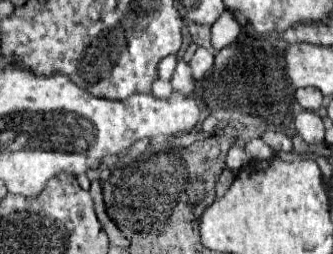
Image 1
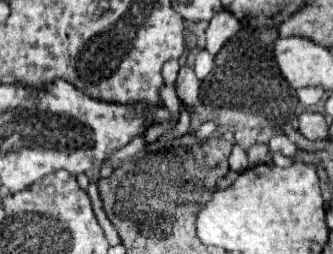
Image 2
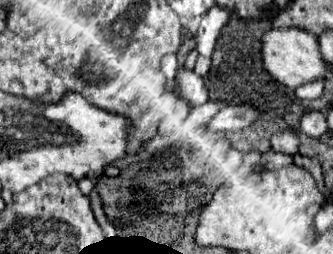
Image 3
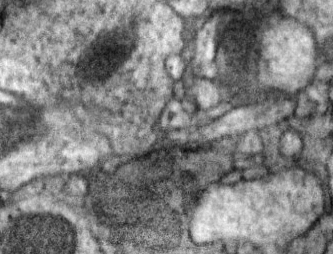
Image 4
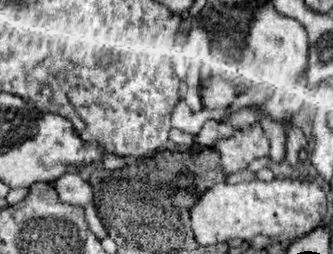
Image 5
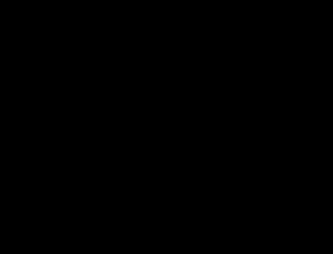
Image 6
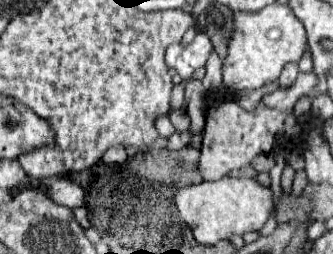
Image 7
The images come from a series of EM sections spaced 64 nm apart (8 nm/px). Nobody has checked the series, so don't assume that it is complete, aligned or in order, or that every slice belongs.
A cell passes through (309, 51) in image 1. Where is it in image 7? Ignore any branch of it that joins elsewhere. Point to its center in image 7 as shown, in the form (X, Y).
(265, 42)

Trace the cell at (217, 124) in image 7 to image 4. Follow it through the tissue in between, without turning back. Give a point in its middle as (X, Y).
(250, 145)

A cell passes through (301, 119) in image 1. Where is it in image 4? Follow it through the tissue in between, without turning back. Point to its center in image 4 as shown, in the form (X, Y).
(323, 126)

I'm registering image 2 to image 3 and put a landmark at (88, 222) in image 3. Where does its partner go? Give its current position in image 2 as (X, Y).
(84, 219)

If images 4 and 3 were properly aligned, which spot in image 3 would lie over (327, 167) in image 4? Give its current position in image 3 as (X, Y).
(323, 164)

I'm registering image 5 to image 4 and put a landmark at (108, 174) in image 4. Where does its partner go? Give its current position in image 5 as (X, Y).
(112, 175)

